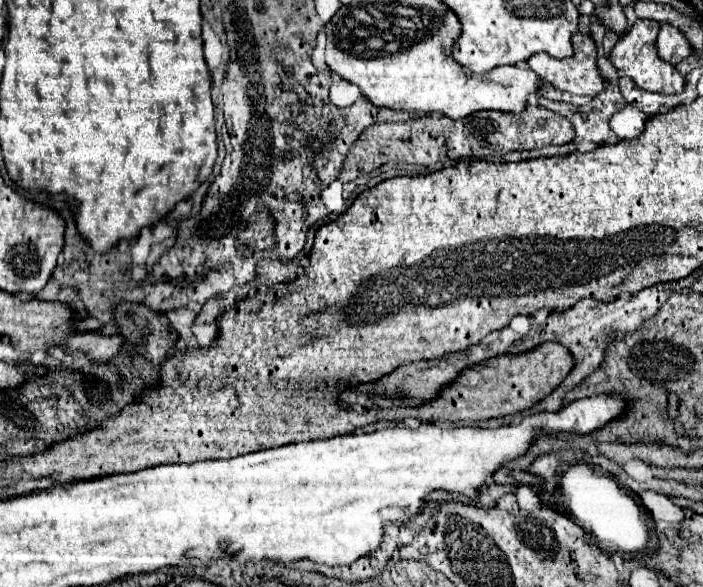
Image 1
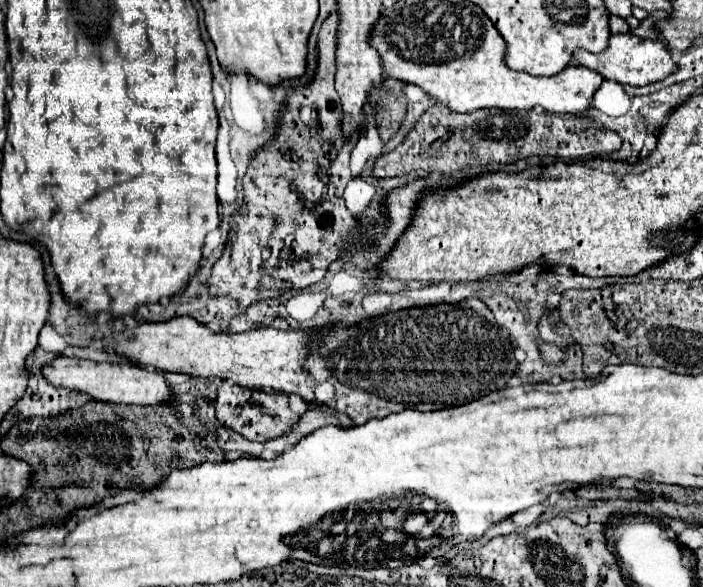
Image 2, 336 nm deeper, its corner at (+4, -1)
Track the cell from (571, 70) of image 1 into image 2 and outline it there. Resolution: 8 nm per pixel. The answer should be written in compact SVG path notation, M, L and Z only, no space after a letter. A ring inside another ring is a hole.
M634 33L612 35L608 49L604 49L598 55L588 53L586 49L578 49L574 53L574 59L580 65L588 65L590 69L596 69L598 73L604 73L604 79L614 79L622 85L648 85L648 83L654 83L654 81L660 81L660 79L668 77L670 73L674 73L678 69L678 65L672 59L668 47L662 41L642 39L642 37L636 37Z

